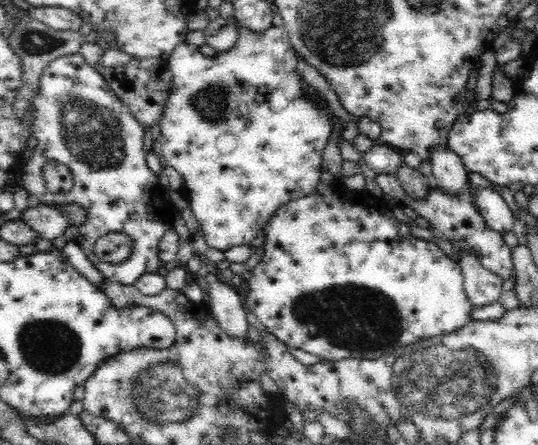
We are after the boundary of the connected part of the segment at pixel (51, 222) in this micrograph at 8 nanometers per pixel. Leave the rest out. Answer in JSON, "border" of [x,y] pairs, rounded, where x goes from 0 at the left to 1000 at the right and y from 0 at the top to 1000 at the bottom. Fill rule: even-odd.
{"border":[[[72,458],[39,474],[33,494],[41,497],[72,539],[99,539],[110,533],[125,508],[121,488],[102,465],[112,461]]]}

